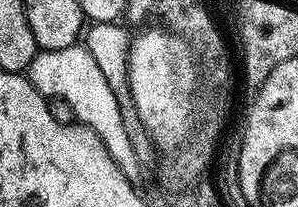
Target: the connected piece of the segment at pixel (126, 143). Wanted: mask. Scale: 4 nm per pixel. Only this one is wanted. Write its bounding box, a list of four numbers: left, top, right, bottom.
[28,45,143,185]

